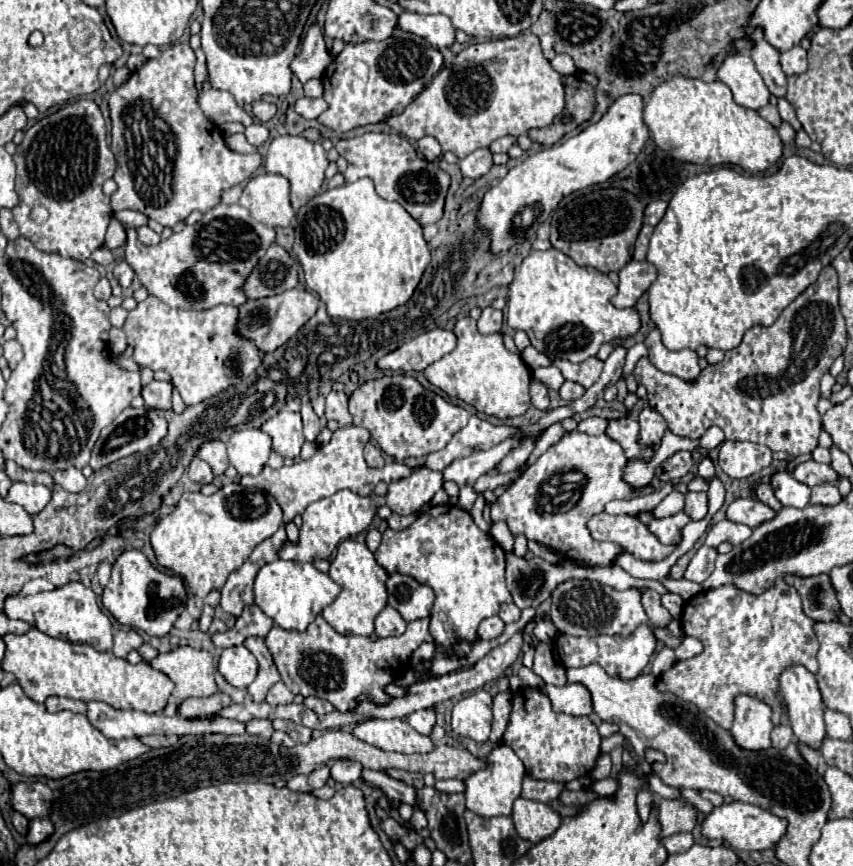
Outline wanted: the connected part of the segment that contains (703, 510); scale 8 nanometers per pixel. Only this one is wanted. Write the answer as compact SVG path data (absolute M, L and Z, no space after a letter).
M688 493L688 495L686 495L684 513L686 513L692 521L704 519L706 513L708 513L708 499L706 499L706 493Z

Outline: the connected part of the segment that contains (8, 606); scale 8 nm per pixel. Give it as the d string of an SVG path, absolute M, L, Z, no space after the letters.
M70 581L62 587L56 587L54 591L28 595L28 597L12 595L4 601L4 613L10 619L20 619L30 623L32 627L36 627L38 631L50 637L64 639L70 643L86 643L96 647L96 651L112 651L112 623L100 611L94 591L84 587L82 583Z

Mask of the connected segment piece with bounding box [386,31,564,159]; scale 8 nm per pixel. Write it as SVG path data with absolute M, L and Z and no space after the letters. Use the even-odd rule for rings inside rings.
M522 33L516 37L504 37L496 41L484 41L470 45L458 53L458 71L448 65L438 71L432 83L406 107L402 115L390 117L386 123L408 139L420 139L424 135L432 135L442 145L442 151L452 151L458 159L464 159L468 153L488 147L494 139L504 135L524 135L536 127L548 127L558 113L564 109L564 85L562 77L552 69L550 61L544 57L540 49L540 41L534 33ZM454 77L454 101L450 83ZM454 103L454 107L452 107Z

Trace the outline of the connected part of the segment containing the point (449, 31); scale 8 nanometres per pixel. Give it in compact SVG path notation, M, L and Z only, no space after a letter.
M404 11L398 15L398 29L424 37L438 49L454 43L454 27L446 15L420 15Z

